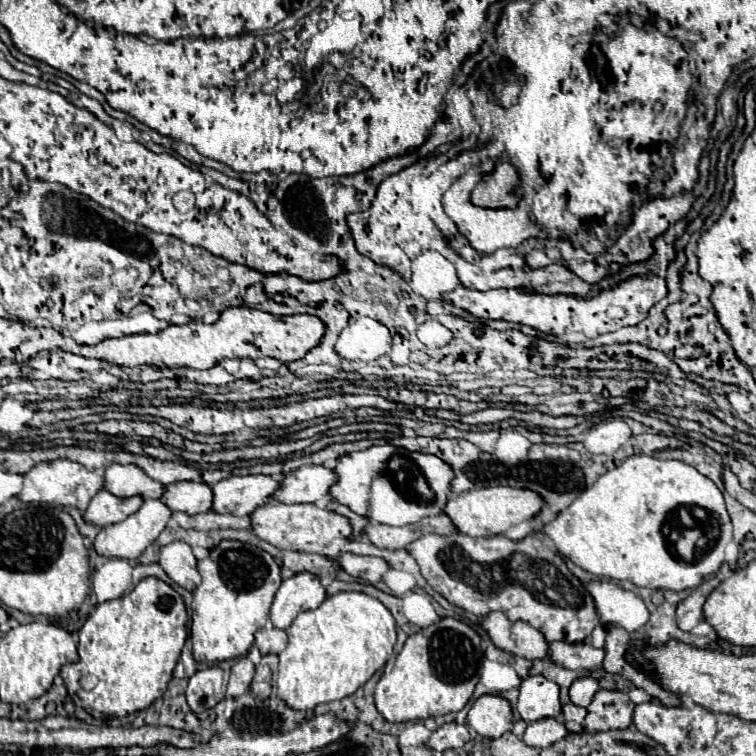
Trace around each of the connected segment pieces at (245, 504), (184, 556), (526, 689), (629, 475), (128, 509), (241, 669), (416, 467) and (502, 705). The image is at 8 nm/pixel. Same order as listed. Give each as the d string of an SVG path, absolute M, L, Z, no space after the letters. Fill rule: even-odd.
M228 476L212 486L212 512L248 516L258 504L270 502L278 482L270 476Z
M172 542L164 546L158 564L178 586L186 590L194 590L200 584L196 558L192 554L192 548L186 542Z
M528 676L520 684L520 696L516 704L524 722L542 718L558 718L560 714L560 692L558 684L544 676Z
M636 454L626 458L622 466L602 474L596 484L584 490L558 514L556 520L546 524L544 536L564 558L572 560L590 574L612 580L628 580L640 588L680 592L698 588L706 576L718 572L724 562L724 548L732 542L732 522L726 512L722 492L696 468L678 460L658 460L646 454ZM684 530L690 532L692 540L690 556L682 556L678 552L678 542L684 538Z
M98 492L88 508L82 512L84 522L94 526L108 526L126 520L130 514L134 514L142 504L140 496L132 496L130 500L118 500L116 496L110 496L110 492Z
M246 656L240 658L240 660L236 660L236 664L230 670L230 680L228 680L226 696L228 698L242 696L250 688L252 678L254 678L254 664Z
M392 444L344 454L338 458L334 472L338 480L328 494L336 502L348 506L358 516L390 526L404 526L418 522L424 516L440 514L450 492L450 480L454 478L452 468L438 456L420 452L410 454Z
M480 696L466 716L468 724L484 738L498 738L512 728L512 708L502 696Z

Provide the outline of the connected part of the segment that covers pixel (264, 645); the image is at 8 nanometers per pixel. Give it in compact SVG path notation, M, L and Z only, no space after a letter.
M262 628L254 634L256 638L256 648L260 650L260 654L280 654L286 644L288 644L288 636L284 630L278 630L278 628Z

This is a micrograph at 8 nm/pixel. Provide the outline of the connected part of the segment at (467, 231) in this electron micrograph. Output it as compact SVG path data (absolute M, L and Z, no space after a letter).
M492 160L484 162L480 168L468 168L464 172L464 176L450 186L450 190L444 194L444 200L442 200L444 212L456 222L458 230L468 238L470 246L478 252L484 252L484 254L492 254L498 248L516 248L526 238L537 238L538 229L536 224L535 227L528 224L524 204L520 204L516 210L488 210L488 208L476 208L474 204L470 204L470 190L474 188L474 184L478 184L482 174L492 172L492 168L494 168Z

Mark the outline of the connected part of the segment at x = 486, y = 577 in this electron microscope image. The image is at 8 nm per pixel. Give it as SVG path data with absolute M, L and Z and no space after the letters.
M426 534L408 546L410 556L418 562L424 580L440 592L448 602L472 612L476 616L484 616L486 612L500 610L510 620L522 620L534 626L544 634L548 642L582 642L590 636L596 624L600 624L598 614L594 612L592 596L584 590L582 582L570 574L564 560L558 556L554 548L544 544L544 538L538 534L530 534L518 542L506 536L488 536L488 538L470 538L466 534Z

